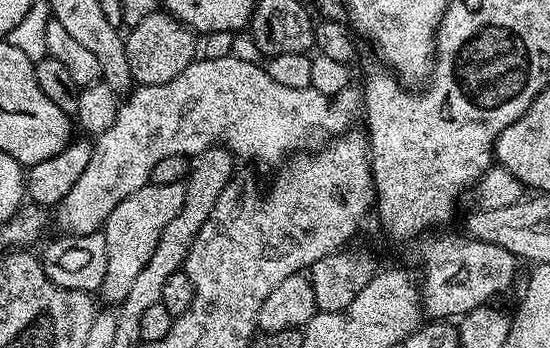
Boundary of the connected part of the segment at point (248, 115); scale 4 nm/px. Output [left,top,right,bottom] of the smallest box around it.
[54,56,358,235]

